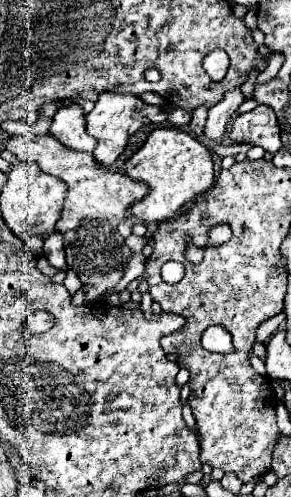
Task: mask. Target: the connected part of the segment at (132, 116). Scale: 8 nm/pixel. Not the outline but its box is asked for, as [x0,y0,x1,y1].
[87,93,167,167]

